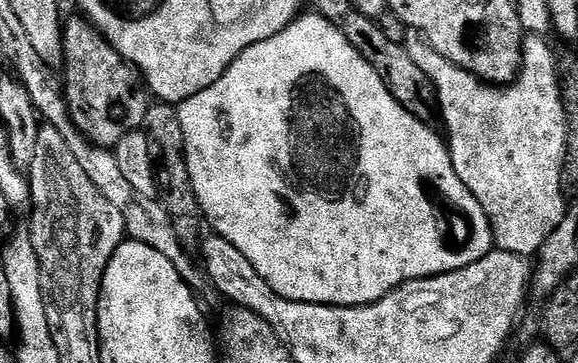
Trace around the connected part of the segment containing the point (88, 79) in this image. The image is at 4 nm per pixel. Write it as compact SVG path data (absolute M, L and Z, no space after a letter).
M82 17L77 18L78 19L67 18L62 29L62 63L64 64L64 68L66 67L66 75L64 71L64 90L66 100L68 101L68 109L70 110L72 121L86 134L86 138L89 139L90 142L96 144L98 147L113 149L120 141L124 141L124 137L128 137L128 133L142 128L144 125L144 117L148 113L152 102L152 96L149 90L144 86L144 80L138 68L135 67L133 63L128 62L126 58L107 41L105 35L101 35L89 21Z

